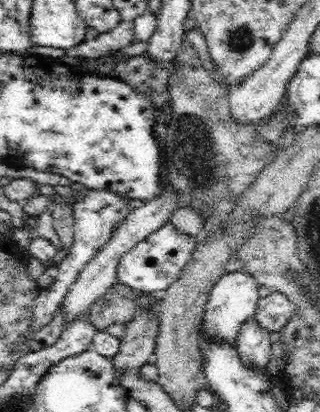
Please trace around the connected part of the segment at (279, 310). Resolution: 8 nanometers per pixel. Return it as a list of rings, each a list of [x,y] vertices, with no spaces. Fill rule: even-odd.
[[[274,292],[266,298],[259,298],[255,311],[256,322],[270,333],[282,333],[287,322],[295,319],[295,311],[290,300],[280,292]]]

